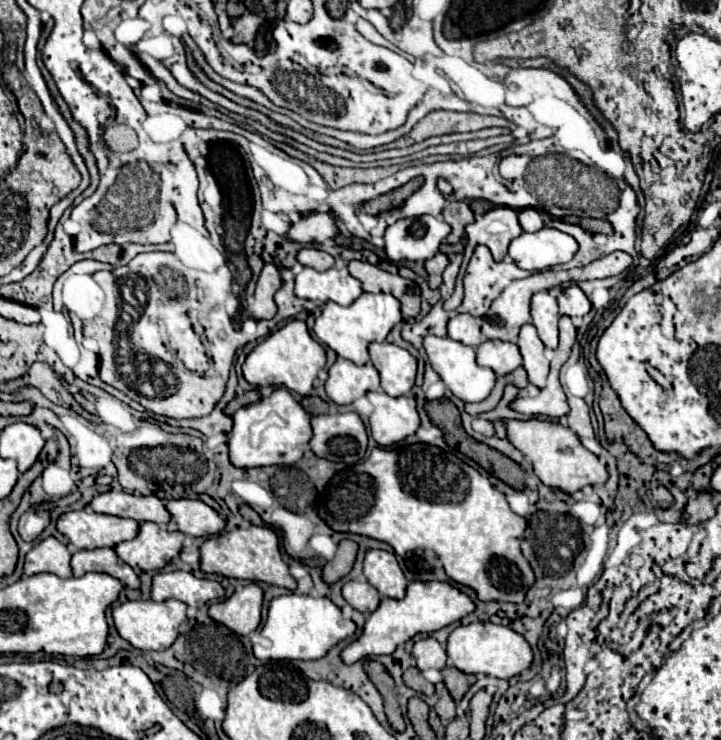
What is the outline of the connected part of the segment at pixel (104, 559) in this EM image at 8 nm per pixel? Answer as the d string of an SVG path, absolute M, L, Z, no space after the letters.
M94 549L94 551L78 551L72 555L72 571L74 577L82 577L84 573L96 571L106 573L122 581L122 585L130 589L140 589L140 579L136 571L126 565L114 549Z

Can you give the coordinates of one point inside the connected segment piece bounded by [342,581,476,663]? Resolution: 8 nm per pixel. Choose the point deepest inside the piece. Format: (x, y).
(428, 606)

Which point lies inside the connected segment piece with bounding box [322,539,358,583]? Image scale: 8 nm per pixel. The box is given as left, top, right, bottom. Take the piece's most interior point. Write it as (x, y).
(340, 566)

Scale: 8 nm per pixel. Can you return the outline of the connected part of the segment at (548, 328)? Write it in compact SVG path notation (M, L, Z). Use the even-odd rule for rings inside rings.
M540 291L532 297L532 325L538 329L542 343L548 349L558 347L558 303L548 291Z

